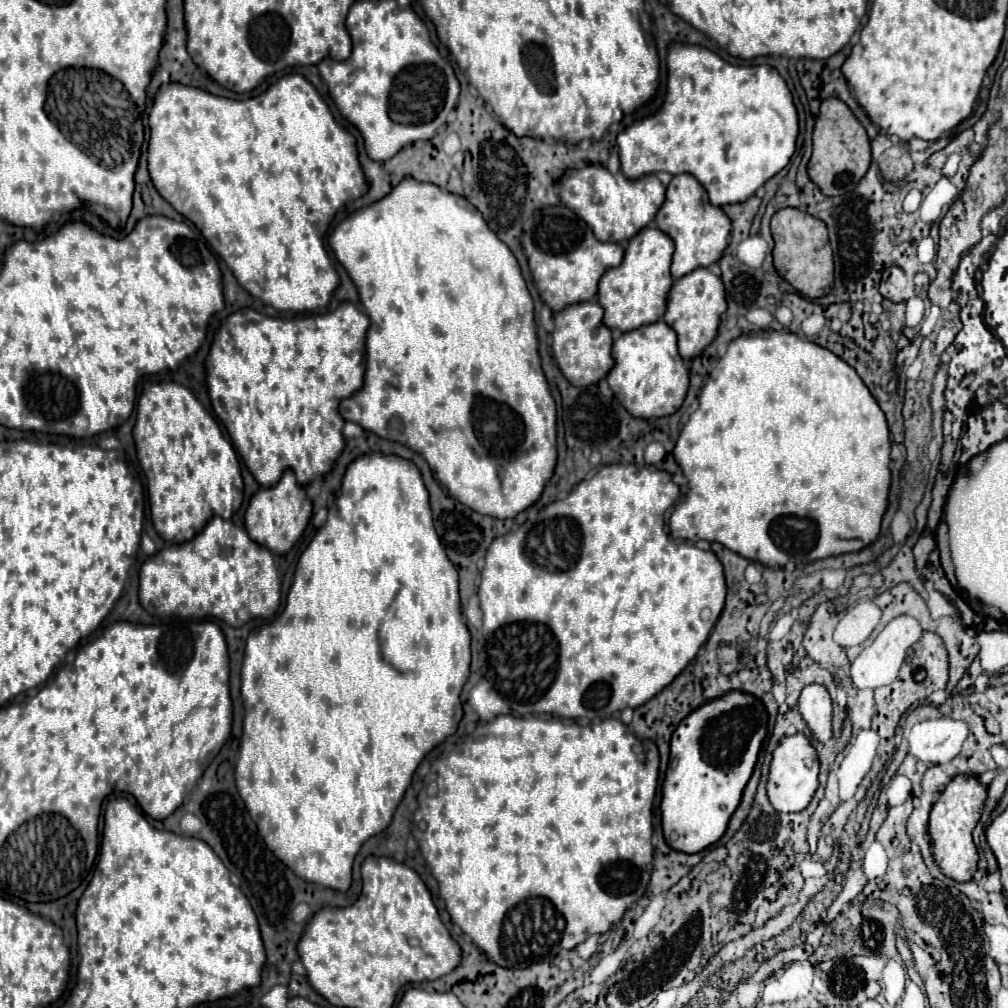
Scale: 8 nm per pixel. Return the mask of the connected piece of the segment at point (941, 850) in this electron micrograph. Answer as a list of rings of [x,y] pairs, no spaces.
[[[957,775],[939,795],[937,803],[931,809],[931,819],[929,819],[929,835],[931,835],[931,847],[933,847],[933,857],[939,869],[943,871],[945,877],[951,877],[955,881],[971,881],[973,873],[977,871],[977,849],[973,843],[973,829],[981,817],[983,805],[987,799],[987,787],[983,787],[977,777],[969,775]]]

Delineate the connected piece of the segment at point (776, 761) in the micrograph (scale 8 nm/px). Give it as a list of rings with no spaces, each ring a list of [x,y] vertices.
[[[803,733],[783,739],[773,753],[773,763],[769,769],[767,795],[771,805],[781,813],[799,813],[811,803],[817,787],[819,787],[819,757],[809,739]]]

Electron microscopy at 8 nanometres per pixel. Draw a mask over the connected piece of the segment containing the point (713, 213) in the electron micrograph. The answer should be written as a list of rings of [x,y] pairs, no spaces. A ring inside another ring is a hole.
[[[685,173],[673,177],[671,185],[667,187],[667,199],[659,209],[655,223],[675,243],[675,253],[671,263],[671,275],[675,279],[685,277],[687,273],[699,267],[709,267],[717,263],[725,255],[725,249],[729,245],[731,219],[725,215],[721,207],[711,205],[701,183],[695,177],[689,177]]]

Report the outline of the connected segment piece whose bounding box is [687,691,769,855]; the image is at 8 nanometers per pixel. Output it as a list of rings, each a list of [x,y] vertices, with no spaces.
[[[727,691],[689,715],[689,731],[701,735],[701,835],[687,835],[687,853],[691,855],[711,847],[725,835],[767,737],[769,713],[751,693]]]

